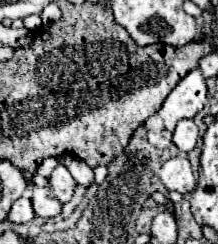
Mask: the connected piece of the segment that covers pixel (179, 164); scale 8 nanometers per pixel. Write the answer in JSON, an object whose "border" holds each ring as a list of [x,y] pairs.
{"border":[[[171,157],[165,161],[159,171],[159,179],[169,191],[179,191],[183,195],[195,189],[195,177],[187,157]]]}

